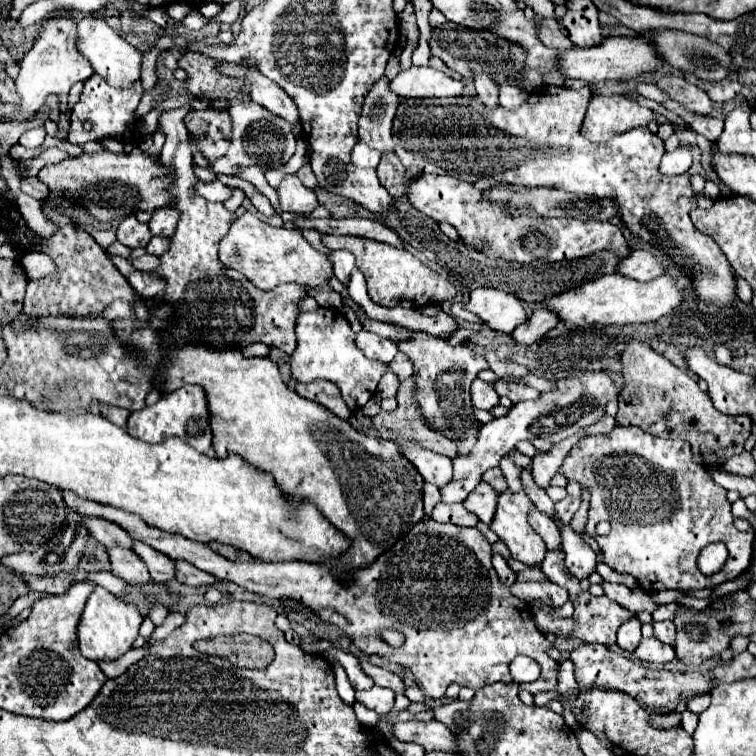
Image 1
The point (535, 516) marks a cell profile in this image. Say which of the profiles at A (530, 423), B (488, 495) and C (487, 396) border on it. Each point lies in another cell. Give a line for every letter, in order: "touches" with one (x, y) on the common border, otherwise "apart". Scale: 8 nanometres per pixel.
A: apart
B: apart
C: apart

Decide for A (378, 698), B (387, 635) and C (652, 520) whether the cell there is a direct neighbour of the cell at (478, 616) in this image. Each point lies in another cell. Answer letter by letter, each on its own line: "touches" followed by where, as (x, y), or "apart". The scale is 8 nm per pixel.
A: apart
B: touches (387, 642)
C: apart

